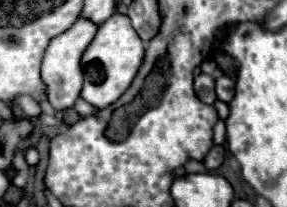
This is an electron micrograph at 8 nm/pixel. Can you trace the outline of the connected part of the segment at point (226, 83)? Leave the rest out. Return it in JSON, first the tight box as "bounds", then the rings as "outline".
{"bounds":[215,74,235,102],"outline":[[[221,74],[215,78],[215,92],[217,92],[217,98],[223,100],[223,102],[229,102],[233,98],[233,92],[235,92],[235,80],[227,74]]]}

